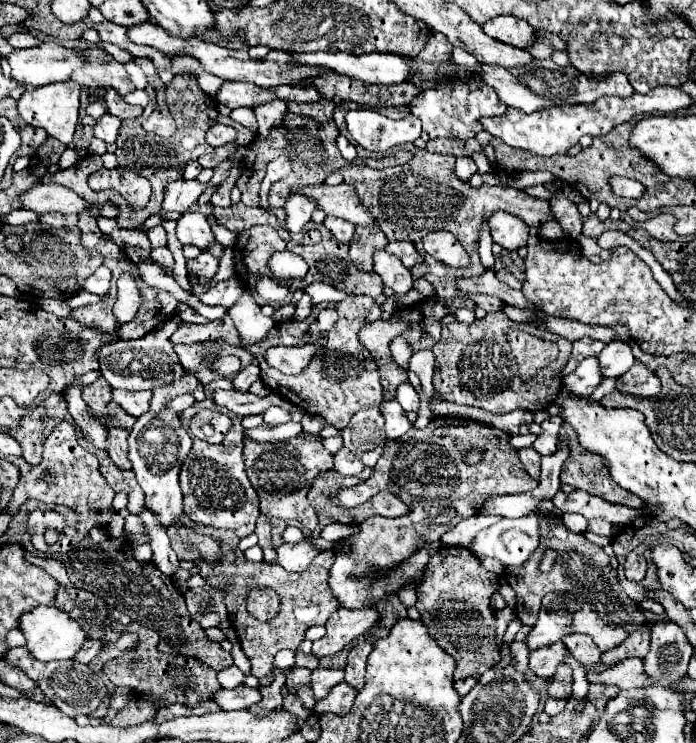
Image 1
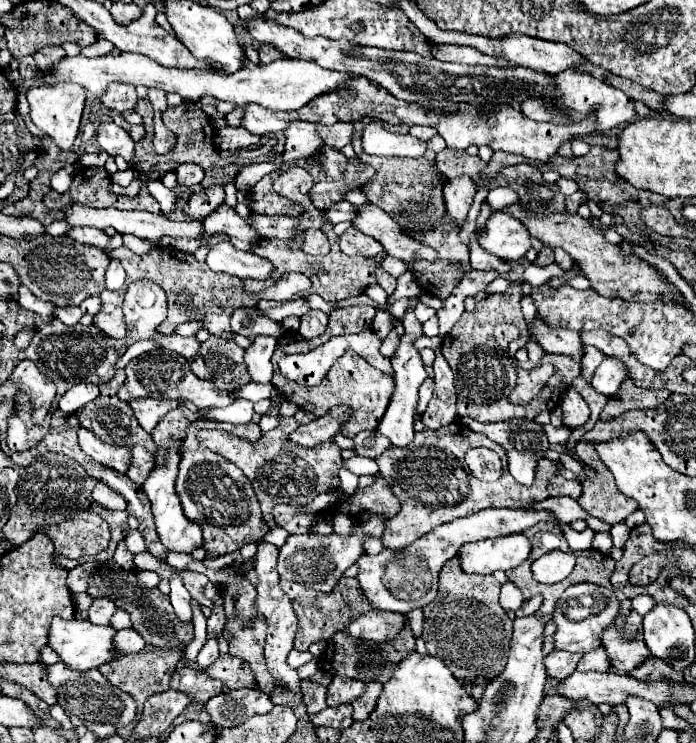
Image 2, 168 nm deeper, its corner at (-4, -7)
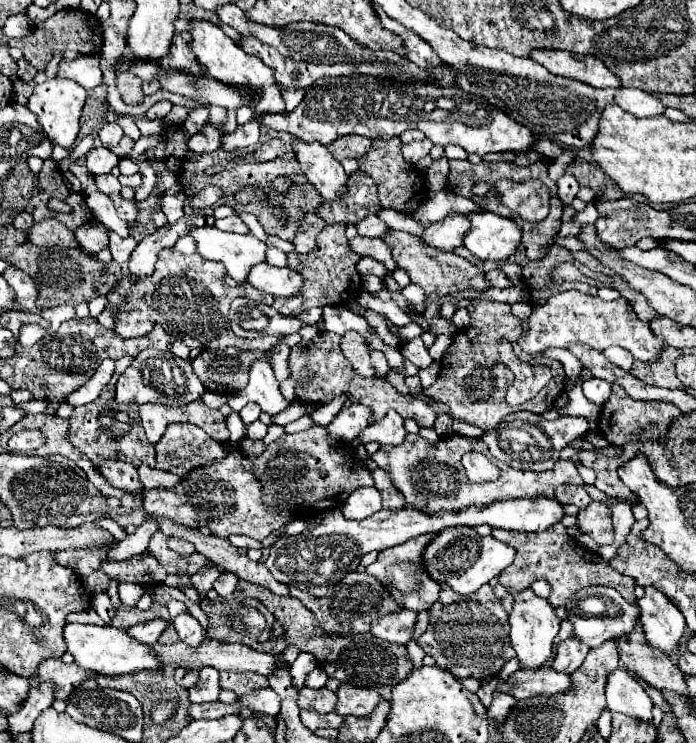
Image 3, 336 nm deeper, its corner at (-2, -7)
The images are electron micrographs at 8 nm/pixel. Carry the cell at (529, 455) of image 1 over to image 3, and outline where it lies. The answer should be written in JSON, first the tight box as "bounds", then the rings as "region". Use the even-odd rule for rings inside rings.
{"bounds":[554,486,590,508],"region":[[[558,486],[554,496],[558,498],[558,502],[576,504],[578,508],[584,508],[590,504],[590,496],[586,494],[586,490],[582,486]]]}

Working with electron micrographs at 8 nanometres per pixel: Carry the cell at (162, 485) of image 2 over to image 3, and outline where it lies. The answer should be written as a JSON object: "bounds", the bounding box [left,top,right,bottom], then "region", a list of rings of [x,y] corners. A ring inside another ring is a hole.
{"bounds":[168,536,194,554],"region":[[[168,536],[168,546],[170,546],[170,550],[174,550],[174,552],[178,552],[178,554],[192,554],[192,552],[194,552],[194,544],[190,544],[190,542],[184,540],[184,538]]]}

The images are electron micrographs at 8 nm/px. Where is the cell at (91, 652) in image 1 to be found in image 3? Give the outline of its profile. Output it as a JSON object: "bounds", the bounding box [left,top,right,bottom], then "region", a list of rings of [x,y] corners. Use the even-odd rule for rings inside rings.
{"bounds":[128,620,166,646],"region":[[[152,620],[152,622],[144,622],[144,624],[132,626],[128,630],[128,634],[134,640],[138,640],[138,642],[142,642],[146,646],[152,646],[152,644],[156,644],[156,640],[158,640],[158,636],[162,634],[164,628],[166,628],[166,622],[164,620]]]}

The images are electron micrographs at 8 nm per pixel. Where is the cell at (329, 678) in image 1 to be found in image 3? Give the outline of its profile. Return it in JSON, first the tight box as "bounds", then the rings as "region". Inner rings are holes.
{"bounds":[336,682,380,716],"region":[[[342,682],[338,688],[338,702],[336,712],[342,716],[354,714],[354,716],[366,716],[374,710],[374,706],[380,700],[380,694],[372,688],[358,688],[350,686],[348,682]]]}

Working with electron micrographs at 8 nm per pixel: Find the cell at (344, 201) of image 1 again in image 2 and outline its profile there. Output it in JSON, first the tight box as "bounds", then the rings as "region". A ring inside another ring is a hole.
{"bounds":[354,204,434,266],"region":[[[372,204],[358,208],[358,218],[354,226],[360,232],[378,240],[388,256],[406,262],[408,266],[412,266],[412,262],[416,260],[432,260],[434,250],[430,246],[424,246],[418,240],[410,238],[400,228],[400,224],[396,224],[384,210]]]}

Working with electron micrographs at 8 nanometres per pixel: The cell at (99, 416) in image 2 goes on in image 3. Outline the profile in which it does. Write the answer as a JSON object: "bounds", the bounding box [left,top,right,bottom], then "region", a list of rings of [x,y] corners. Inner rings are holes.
{"bounds":[68,358,156,466],"region":[[[120,358],[116,360],[116,372],[110,380],[110,384],[102,390],[102,394],[84,406],[78,406],[72,416],[70,416],[70,436],[68,440],[80,450],[84,452],[94,466],[98,466],[102,462],[102,458],[122,458],[126,462],[146,462],[150,466],[156,464],[156,450],[154,444],[148,442],[142,424],[140,424],[140,416],[138,416],[138,406],[136,404],[118,404],[114,400],[114,386],[116,380],[120,378],[120,374],[130,366],[134,358]]]}

